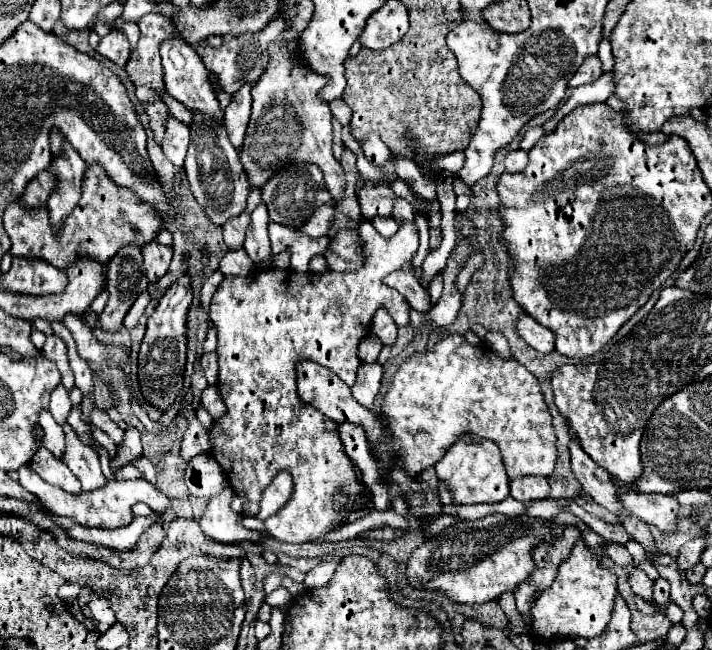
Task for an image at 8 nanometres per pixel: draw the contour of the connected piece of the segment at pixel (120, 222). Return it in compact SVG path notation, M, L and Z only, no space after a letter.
M91 163L87 165L83 175L81 199L75 211L65 217L65 223L61 225L61 231L57 235L53 235L47 205L41 207L41 211L25 211L25 207L21 207L21 197L13 199L13 203L9 203L9 209L5 209L3 227L13 243L9 251L11 255L43 259L55 265L57 269L65 269L79 257L87 257L97 263L107 263L119 251L121 245L143 245L151 241L155 233L163 227L163 221L149 205L145 205L137 195L133 195L133 191L117 187L99 163Z

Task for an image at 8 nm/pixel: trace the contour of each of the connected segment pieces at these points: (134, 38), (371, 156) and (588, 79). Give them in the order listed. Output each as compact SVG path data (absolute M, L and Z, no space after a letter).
M117 19L117 21L113 21L113 27L121 29L121 31L126 35L131 49L132 46L136 46L136 42L138 42L140 37L140 29L137 27L137 23L127 23L127 21Z
M369 135L369 139L365 139L361 147L363 153L367 155L367 160L377 166L391 159L391 151L377 135Z
M589 55L585 59L585 63L577 69L573 79L569 81L569 87L579 87L579 85L585 85L585 83L593 83L601 75L603 75L603 71L601 71L601 59L597 55Z

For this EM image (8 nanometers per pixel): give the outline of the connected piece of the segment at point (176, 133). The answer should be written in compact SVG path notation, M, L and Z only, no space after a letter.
M169 115L165 127L165 141L161 143L161 147L173 165L183 167L187 145L189 145L189 129Z

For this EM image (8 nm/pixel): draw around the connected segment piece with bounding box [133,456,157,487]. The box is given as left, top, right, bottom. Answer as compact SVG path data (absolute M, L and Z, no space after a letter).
M145 457L137 459L133 465L142 472L144 478L157 487L157 472L151 462Z

